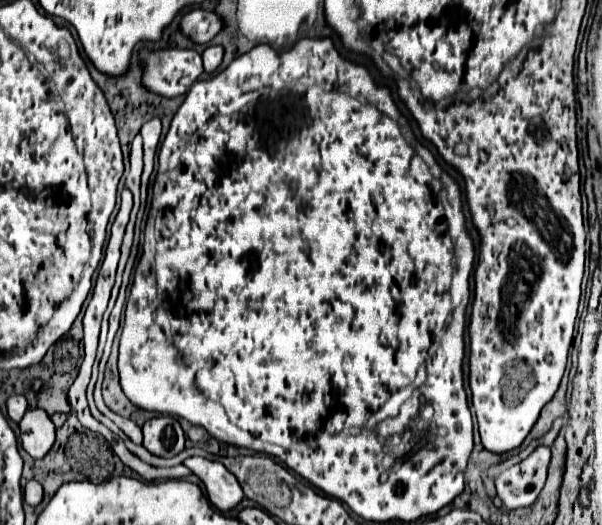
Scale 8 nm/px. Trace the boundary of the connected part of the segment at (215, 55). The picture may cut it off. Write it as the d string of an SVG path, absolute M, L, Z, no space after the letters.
M209 46L209 48L201 54L201 58L203 58L203 68L205 68L205 72L207 72L207 74L215 72L215 70L219 68L221 60L223 60L223 46Z

